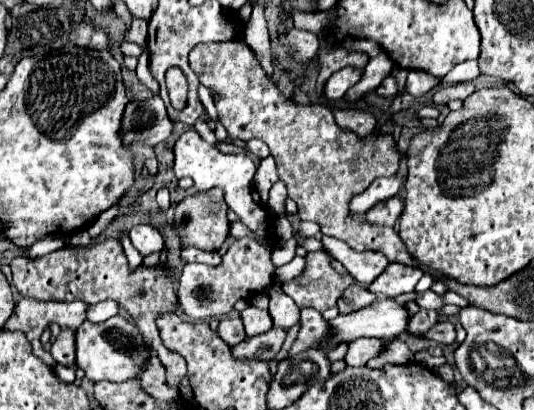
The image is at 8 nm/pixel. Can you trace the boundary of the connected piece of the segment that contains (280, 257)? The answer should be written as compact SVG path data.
M292 238L292 240L288 240L288 242L282 242L282 240L280 240L280 242L274 246L274 252L272 252L272 264L274 264L276 268L288 264L288 262L294 258L296 248L298 248L296 238Z

